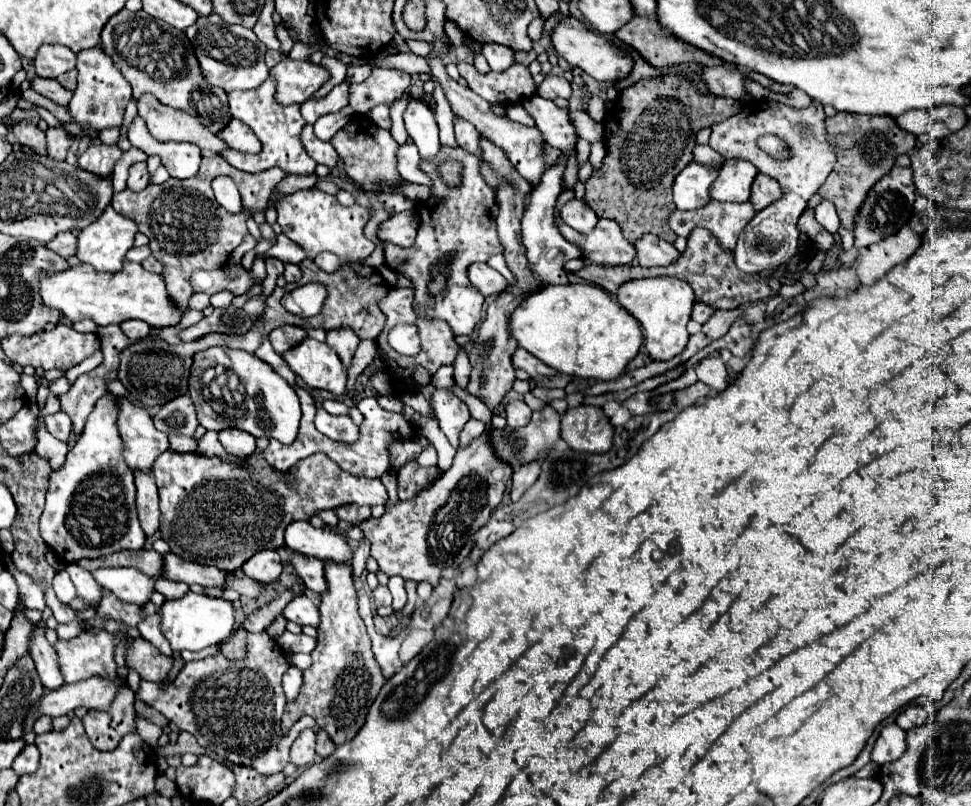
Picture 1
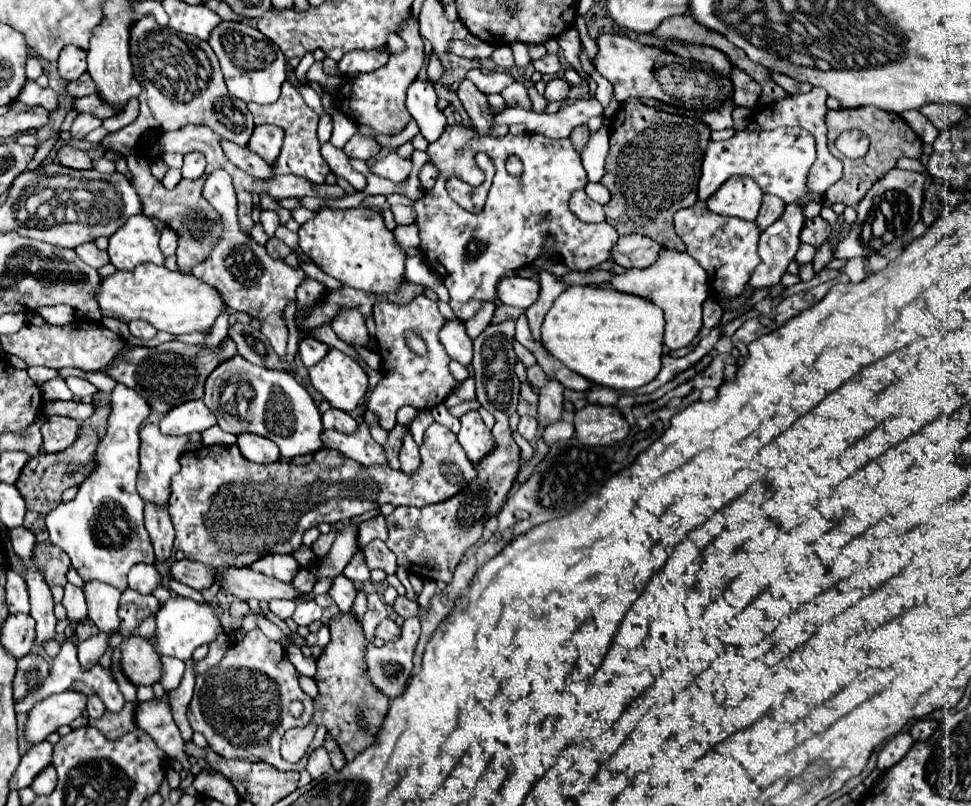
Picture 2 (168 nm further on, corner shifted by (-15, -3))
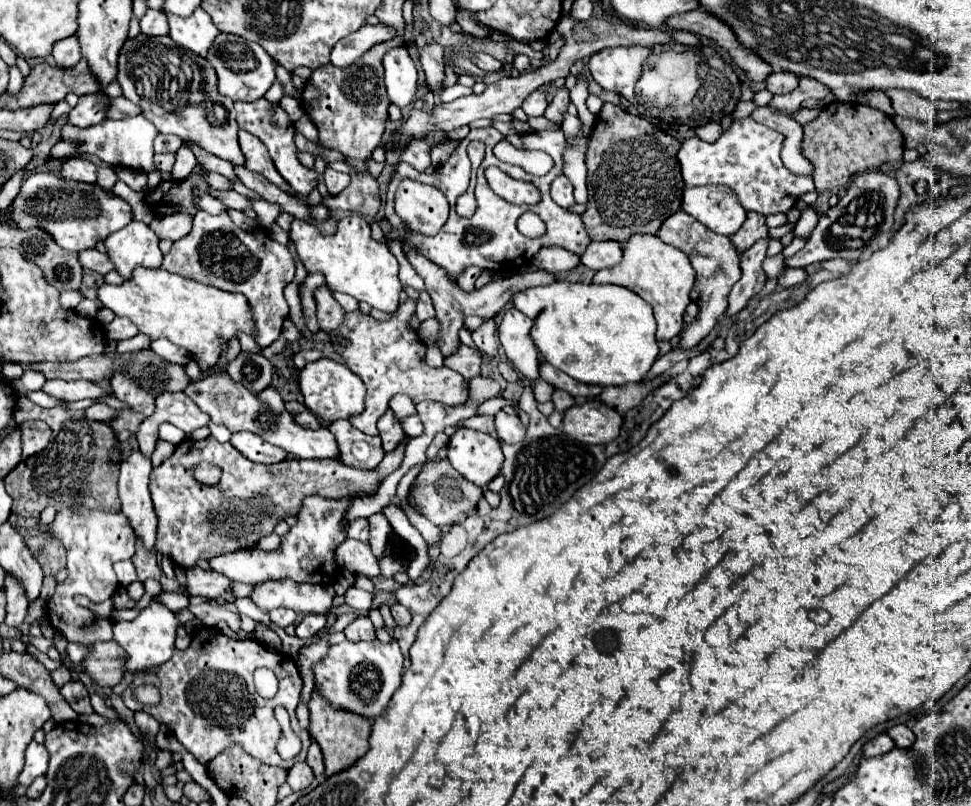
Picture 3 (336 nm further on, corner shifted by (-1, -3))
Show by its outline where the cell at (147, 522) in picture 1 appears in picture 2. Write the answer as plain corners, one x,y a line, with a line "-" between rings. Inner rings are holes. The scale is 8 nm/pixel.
146,503
144,509
144,521
148,535
154,545
154,557
156,561
168,561
172,555
172,541
174,541
174,527
170,523
170,515
166,507
152,507
152,503

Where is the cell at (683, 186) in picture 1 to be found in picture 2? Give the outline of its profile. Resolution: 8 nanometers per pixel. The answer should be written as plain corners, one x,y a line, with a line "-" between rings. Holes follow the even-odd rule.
778,127
772,131
740,131
728,141
710,141
704,153
702,177
698,183
698,199
706,201
716,189
732,175
752,177
764,193
780,197
786,205
808,205
824,203
824,197
808,191
806,177
808,169
816,159
814,139
800,127

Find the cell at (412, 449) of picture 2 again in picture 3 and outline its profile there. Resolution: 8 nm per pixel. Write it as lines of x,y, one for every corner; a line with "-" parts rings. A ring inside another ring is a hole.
386,411
382,415
382,419
378,421
378,431
380,431
380,439
382,439
382,445
384,445
384,451
390,453
396,449
396,445
400,443
400,439
404,437
404,431
402,431
402,425
400,421
394,417
392,411

